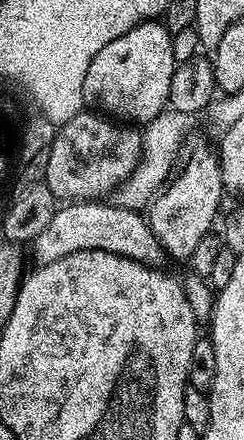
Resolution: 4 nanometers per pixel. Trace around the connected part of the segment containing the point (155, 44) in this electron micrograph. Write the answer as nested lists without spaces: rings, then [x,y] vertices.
[[[157,20],[140,22],[131,32],[99,48],[87,80],[83,80],[86,103],[94,111],[126,124],[146,124],[169,105],[171,72],[174,68],[173,35]]]

